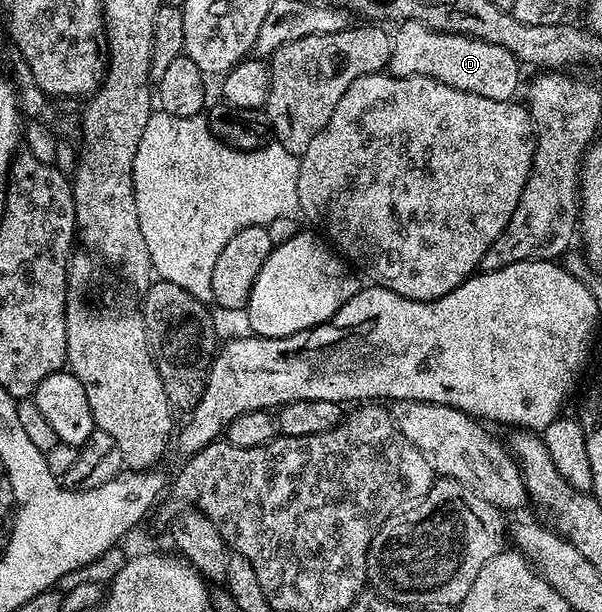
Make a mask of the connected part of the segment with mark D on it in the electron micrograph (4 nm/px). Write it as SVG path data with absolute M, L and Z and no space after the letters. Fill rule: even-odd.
M406 21L394 31L391 39L390 73L396 78L405 76L429 76L441 84L449 84L454 90L473 92L477 96L485 96L489 100L510 102L519 90L519 69L521 63L504 46L489 42L486 38L470 38L467 34L446 34L440 30L433 30L424 26L422 22Z

